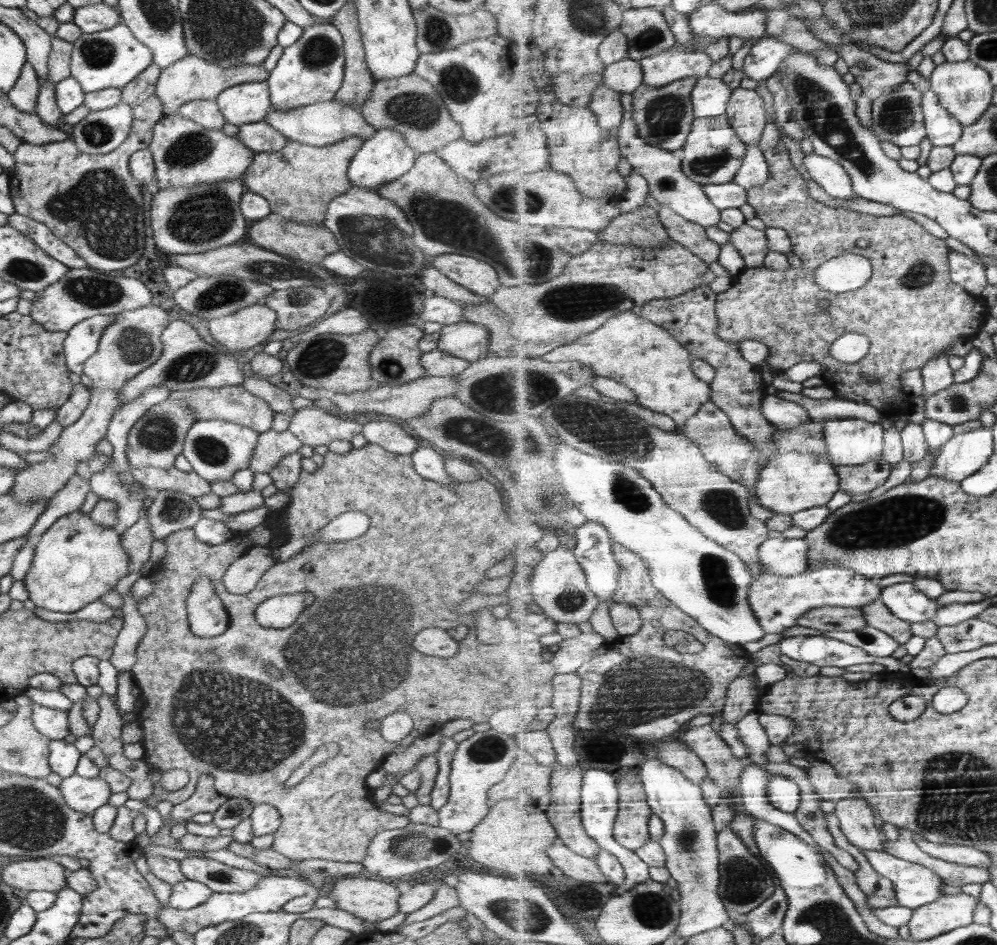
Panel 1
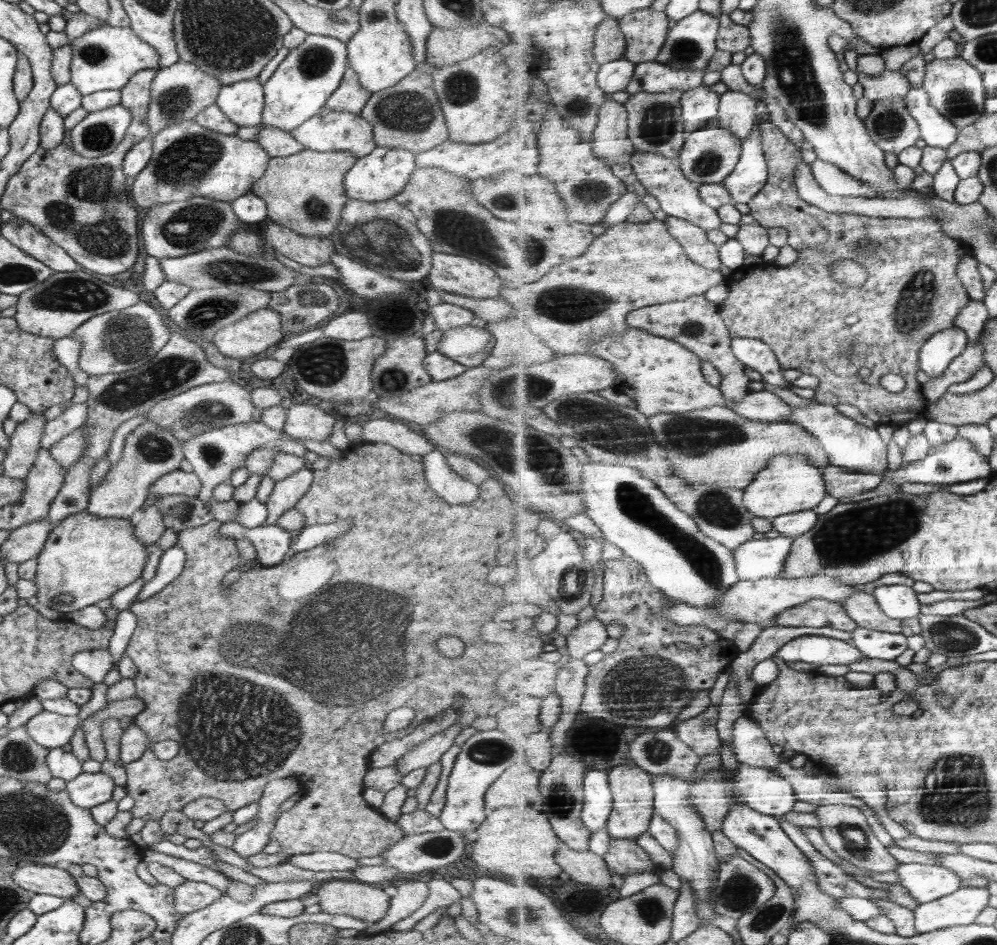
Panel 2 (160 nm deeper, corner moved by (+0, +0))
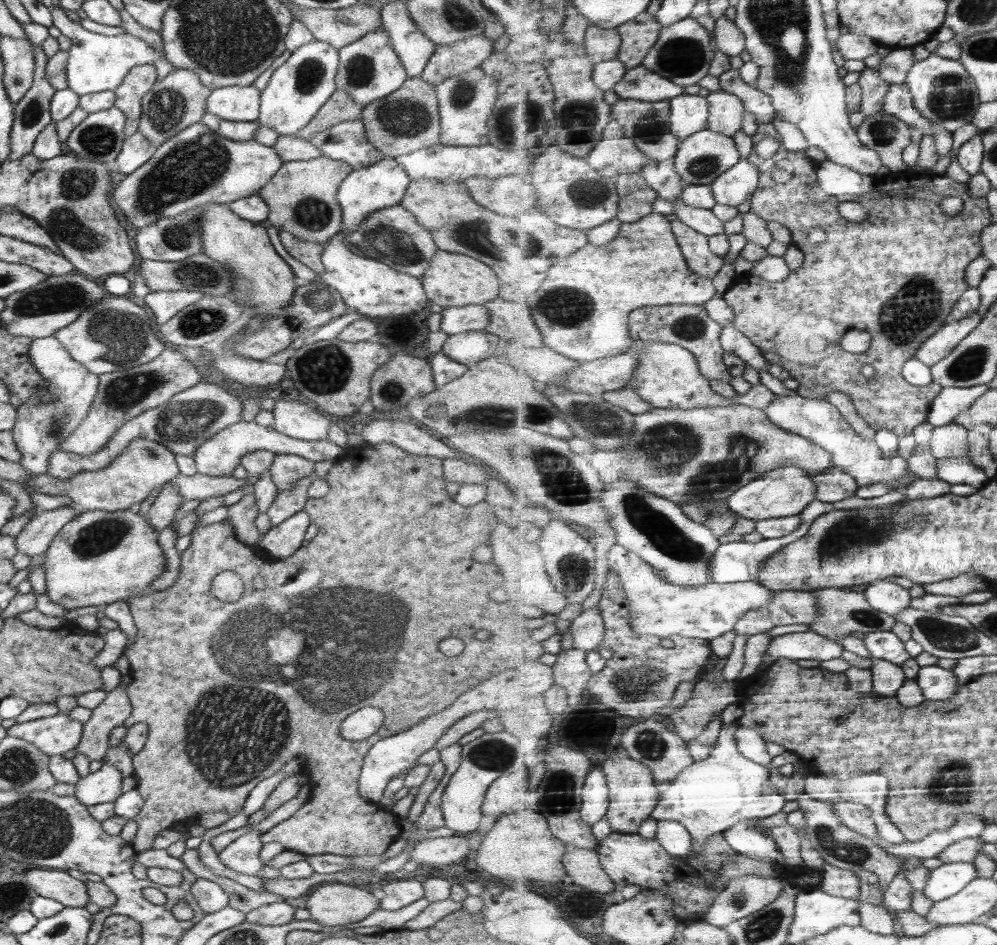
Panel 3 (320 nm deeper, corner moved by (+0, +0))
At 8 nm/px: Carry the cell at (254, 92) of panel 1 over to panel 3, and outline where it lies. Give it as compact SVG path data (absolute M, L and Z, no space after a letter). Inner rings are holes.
M254 85L214 89L206 101L206 112L234 122L254 122L259 118L261 91Z

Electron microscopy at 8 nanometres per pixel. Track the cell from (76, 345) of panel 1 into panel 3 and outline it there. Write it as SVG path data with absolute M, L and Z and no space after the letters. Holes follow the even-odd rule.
M54 336L33 339L29 346L30 362L45 378L47 392L51 399L46 402L30 397L17 408L13 432L14 442L22 454L19 462L34 477L46 474L49 458L54 450L61 448L62 442L68 438L78 425L86 418L91 402L98 392L99 375L90 372L85 366L76 362L62 343Z

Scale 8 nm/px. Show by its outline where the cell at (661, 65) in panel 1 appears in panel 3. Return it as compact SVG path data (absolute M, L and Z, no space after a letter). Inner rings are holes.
M642 65L639 68L630 69L615 91L622 99L658 102L682 96L686 92L686 87Z

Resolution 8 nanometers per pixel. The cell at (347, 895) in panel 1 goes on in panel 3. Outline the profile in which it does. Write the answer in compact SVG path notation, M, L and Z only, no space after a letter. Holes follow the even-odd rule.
M358 884L322 885L309 891L305 898L310 920L322 926L358 922L379 908L379 900L371 890L360 889Z

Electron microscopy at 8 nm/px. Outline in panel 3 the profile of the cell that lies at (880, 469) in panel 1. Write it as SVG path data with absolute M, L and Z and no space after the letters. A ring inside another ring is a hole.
M832 466L820 474L813 475L813 478L818 484L818 499L828 503L853 498L862 488L854 475L844 467Z

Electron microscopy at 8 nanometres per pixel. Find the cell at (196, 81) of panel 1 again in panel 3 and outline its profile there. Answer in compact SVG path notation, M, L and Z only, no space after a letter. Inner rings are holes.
M174 69L162 81L157 81L141 100L138 131L157 147L191 124L201 122L206 113L206 101L212 90L202 85L198 74Z

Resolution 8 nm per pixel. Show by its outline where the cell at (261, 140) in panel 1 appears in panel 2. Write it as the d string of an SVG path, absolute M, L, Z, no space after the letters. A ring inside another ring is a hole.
M260 124L261 129L256 135L256 142L269 157L290 156L304 151L305 148L288 132L273 126Z

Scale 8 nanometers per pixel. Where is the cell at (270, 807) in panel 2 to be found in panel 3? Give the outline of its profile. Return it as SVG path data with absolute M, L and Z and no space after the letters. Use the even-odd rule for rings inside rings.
M252 829L223 848L219 859L234 872L258 877L264 865L259 857L262 847L261 832Z

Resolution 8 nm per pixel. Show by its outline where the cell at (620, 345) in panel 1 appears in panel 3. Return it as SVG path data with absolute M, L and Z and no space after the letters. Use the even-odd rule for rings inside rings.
M634 340L633 348L628 351L638 351L643 354L642 362L637 368L633 381L628 388L637 390L648 403L655 408L698 408L699 406L734 406L746 405L761 408L768 408L777 394L768 388L764 383L754 385L745 395L739 398L726 398L718 394L711 385L711 380L700 374L698 358L691 350L677 344L666 342L643 342Z

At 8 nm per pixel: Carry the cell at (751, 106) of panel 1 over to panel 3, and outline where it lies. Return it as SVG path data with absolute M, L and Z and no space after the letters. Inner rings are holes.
M713 91L709 96L710 105L710 120L709 129L715 131L721 131L724 135L734 137L742 130L742 124L744 124L744 116L746 116L747 108L745 102L741 96L728 91Z

